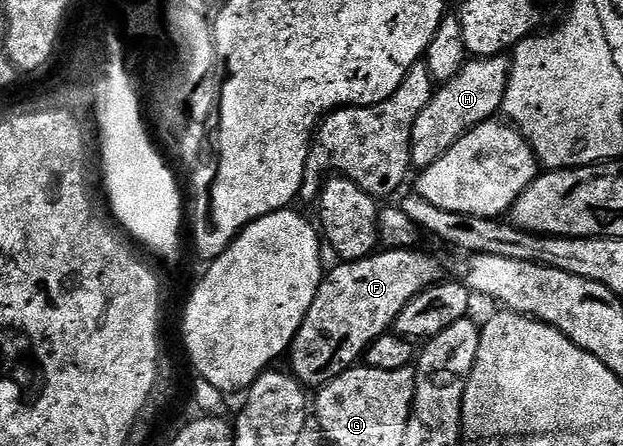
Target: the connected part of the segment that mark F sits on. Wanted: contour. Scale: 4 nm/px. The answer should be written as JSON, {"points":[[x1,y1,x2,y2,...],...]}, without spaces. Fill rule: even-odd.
{"points":[[417,248,378,250,361,260,338,263,338,268,324,273,315,302,311,302,311,310,303,318,293,343,287,349,287,361,293,367,289,368,301,384,320,386,354,367,360,361,357,359,366,355,369,345,394,327,397,315,407,306,407,302,442,279,440,262,431,253,421,251]]}

